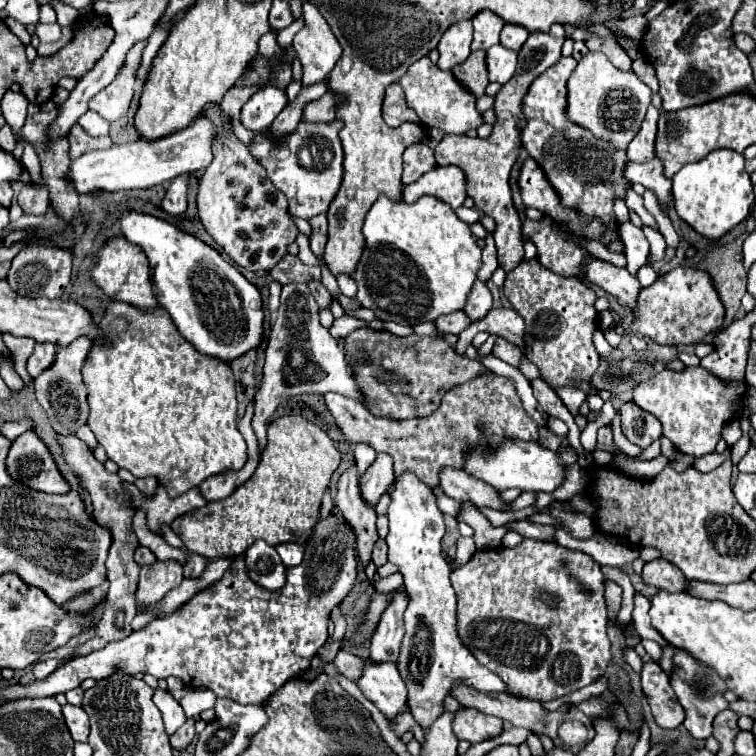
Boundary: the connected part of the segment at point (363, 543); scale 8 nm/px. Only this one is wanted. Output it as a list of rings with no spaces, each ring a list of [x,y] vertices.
[[[352,465],[346,473],[342,473],[338,481],[338,493],[336,493],[336,505],[342,511],[344,519],[356,533],[356,553],[358,561],[366,569],[370,563],[372,547],[378,539],[376,533],[376,511],[368,509],[364,505],[364,499],[358,493],[358,469]]]

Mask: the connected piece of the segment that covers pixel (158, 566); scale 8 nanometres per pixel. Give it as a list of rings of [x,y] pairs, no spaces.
[[[156,561],[150,567],[144,567],[140,571],[140,583],[136,591],[136,605],[138,609],[144,609],[156,601],[160,601],[170,589],[180,585],[184,579],[182,567],[176,561]]]

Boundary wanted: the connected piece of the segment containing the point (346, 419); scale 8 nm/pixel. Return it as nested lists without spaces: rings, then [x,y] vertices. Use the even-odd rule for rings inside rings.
[[[480,373],[472,381],[452,387],[442,397],[436,413],[424,419],[378,419],[368,413],[362,403],[348,399],[340,393],[326,393],[324,399],[336,419],[336,425],[342,429],[352,445],[364,441],[372,445],[376,453],[388,453],[394,459],[396,473],[402,473],[402,469],[410,469],[430,489],[438,487],[438,473],[444,467],[464,469],[464,455],[472,453],[480,445],[488,449],[498,449],[504,439],[540,443],[540,425],[526,413],[514,381],[496,373]],[[480,433],[484,435],[484,439],[480,439]]]

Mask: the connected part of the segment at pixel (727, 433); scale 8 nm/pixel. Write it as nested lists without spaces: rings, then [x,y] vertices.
[[[738,420],[726,424],[722,429],[722,438],[729,446],[734,445],[742,437],[742,430]]]

